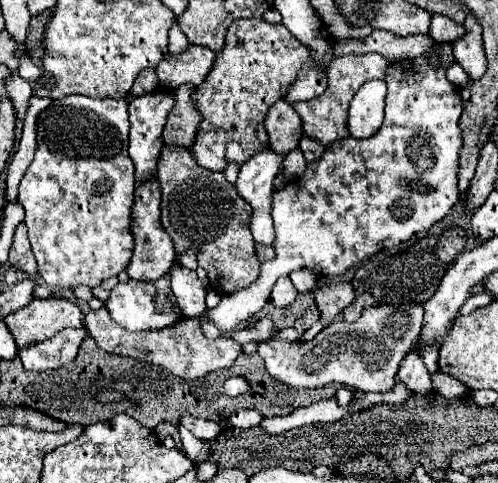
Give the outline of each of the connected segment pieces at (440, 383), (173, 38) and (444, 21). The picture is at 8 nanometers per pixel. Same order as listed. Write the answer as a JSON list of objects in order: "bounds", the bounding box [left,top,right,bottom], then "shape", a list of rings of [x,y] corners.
[{"bounds":[431,370,469,398],"shape":[[[439,370],[431,374],[431,380],[433,380],[433,388],[435,388],[437,392],[441,392],[443,396],[449,396],[449,398],[461,396],[461,394],[467,394],[467,392],[469,392],[469,388],[465,388],[465,384],[461,384],[461,382],[455,380],[453,376],[449,378],[447,374],[443,374],[443,372],[439,372]]]},{"bounds":[169,22,189,56],"shape":[[[173,22],[171,30],[169,30],[169,54],[175,56],[177,52],[183,52],[187,46],[189,46],[189,40],[183,36],[179,24]]]},{"bounds":[429,14,465,42],"shape":[[[433,14],[431,18],[431,28],[429,28],[429,36],[435,42],[453,42],[457,38],[461,38],[465,34],[465,26],[457,24],[455,20],[451,20],[449,16],[443,14]]]}]

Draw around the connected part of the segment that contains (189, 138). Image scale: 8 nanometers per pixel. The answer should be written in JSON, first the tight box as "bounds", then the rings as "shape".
{"bounds":[163,84,201,148],"shape":[[[183,84],[175,90],[175,106],[169,112],[163,130],[165,144],[177,144],[183,148],[189,148],[189,144],[193,144],[193,136],[197,132],[197,124],[201,122],[201,116],[197,116],[193,104],[189,104],[191,94],[193,94],[191,84]]]}

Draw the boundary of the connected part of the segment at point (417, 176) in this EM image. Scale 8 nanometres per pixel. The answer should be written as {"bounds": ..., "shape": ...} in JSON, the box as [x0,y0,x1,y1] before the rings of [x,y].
{"bounds":[209,44,463,330],"shape":[[[441,44],[439,68],[433,68],[425,56],[389,64],[385,74],[385,122],[379,132],[365,140],[341,138],[331,142],[319,160],[307,164],[307,170],[301,178],[289,182],[283,190],[273,192],[271,218],[275,222],[277,234],[273,244],[277,258],[261,265],[259,278],[249,288],[225,294],[219,306],[209,310],[209,318],[221,330],[233,330],[253,318],[269,302],[272,287],[279,276],[289,276],[299,268],[309,268],[313,274],[321,276],[339,276],[379,250],[393,248],[411,240],[417,232],[429,230],[429,226],[437,224],[451,212],[451,208],[461,198],[457,188],[457,174],[459,152],[463,146],[459,130],[459,118],[463,112],[459,86],[451,84],[445,76],[445,70],[453,62],[455,58],[451,44]]]}

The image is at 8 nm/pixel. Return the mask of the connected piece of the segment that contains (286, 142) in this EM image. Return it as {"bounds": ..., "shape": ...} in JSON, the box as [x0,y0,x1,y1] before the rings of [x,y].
{"bounds":[265,100,301,154],"shape":[[[277,100],[267,114],[265,128],[275,152],[289,154],[301,140],[301,118],[287,100]]]}

